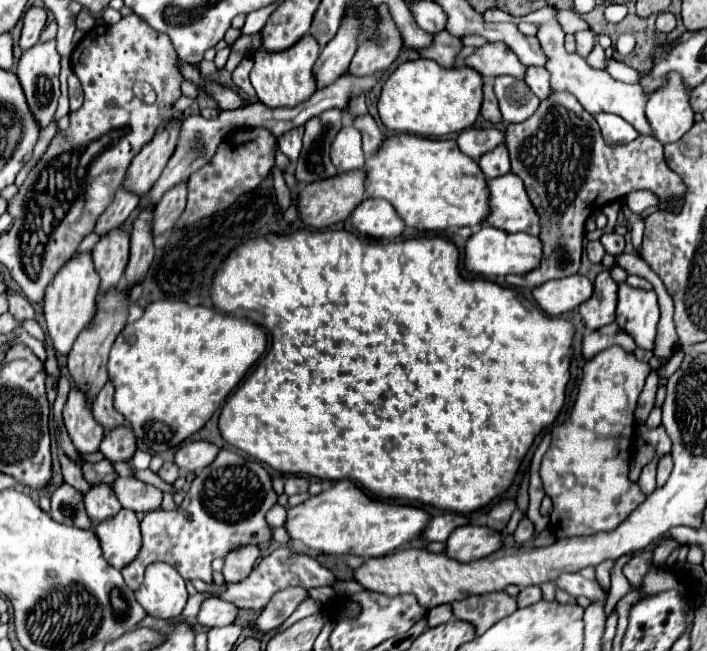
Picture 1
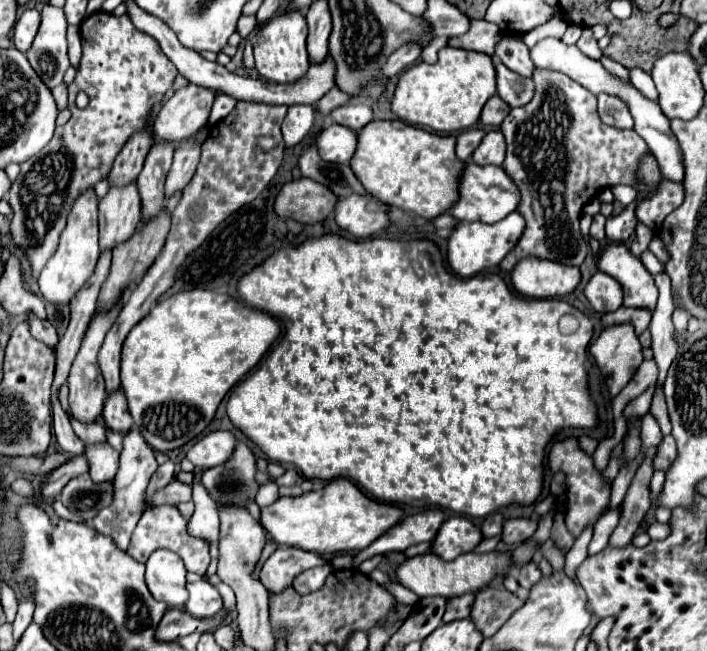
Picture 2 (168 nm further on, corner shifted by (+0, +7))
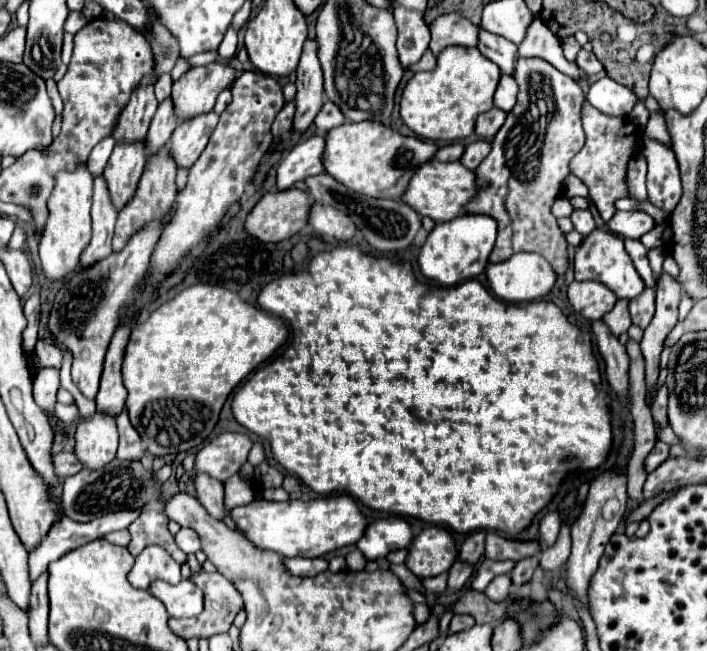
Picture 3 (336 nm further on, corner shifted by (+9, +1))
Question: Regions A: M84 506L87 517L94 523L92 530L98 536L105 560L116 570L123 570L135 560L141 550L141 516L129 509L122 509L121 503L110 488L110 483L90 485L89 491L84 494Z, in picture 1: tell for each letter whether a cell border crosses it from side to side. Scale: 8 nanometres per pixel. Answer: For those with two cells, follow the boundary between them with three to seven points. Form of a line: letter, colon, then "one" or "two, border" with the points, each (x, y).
A: two, border (122, 509), (108, 518), (94, 525)

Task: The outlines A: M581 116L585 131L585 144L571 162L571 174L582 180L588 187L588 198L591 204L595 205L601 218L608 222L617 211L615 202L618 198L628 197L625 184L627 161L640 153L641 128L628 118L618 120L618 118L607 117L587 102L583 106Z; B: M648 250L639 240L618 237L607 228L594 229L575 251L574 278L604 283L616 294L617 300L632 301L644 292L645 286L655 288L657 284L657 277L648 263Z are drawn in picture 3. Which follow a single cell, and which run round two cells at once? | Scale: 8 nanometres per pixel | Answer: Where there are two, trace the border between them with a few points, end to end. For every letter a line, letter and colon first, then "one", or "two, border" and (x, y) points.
A: one
B: two, border (623, 238), (623, 245), (627, 255), (645, 285)

